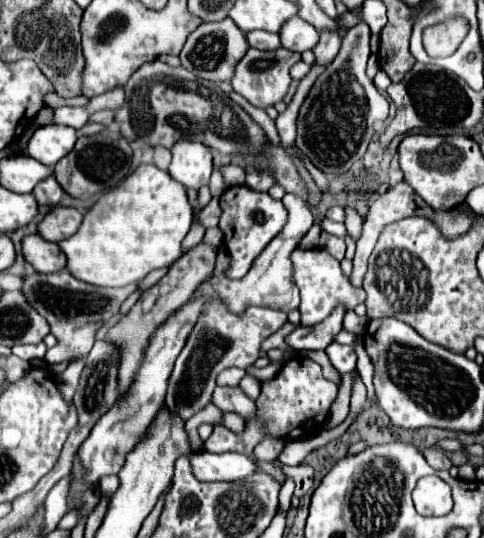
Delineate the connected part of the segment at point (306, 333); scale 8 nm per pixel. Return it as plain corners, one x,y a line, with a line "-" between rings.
340,304
322,322
318,322
314,326
308,326
308,328
306,326
298,326
294,332
290,332
284,338
288,348
294,348
294,350
324,350
334,340
334,336
342,330
344,312
346,310

